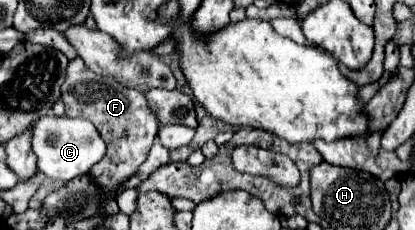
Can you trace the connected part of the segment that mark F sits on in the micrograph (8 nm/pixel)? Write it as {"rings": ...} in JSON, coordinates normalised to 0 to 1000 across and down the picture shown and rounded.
{"rings":[[[178,252],[164,278],[164,322],[149,365],[149,443],[159,461],[159,504],[212,513],[251,600],[260,652],[251,687],[222,722],[217,757],[246,809],[246,826],[270,852],[318,757],[328,757],[333,722],[357,678],[357,652],[381,583],[376,504],[366,478],[357,478],[352,426],[337,391],[313,391],[275,339],[222,322],[198,252]]]}

